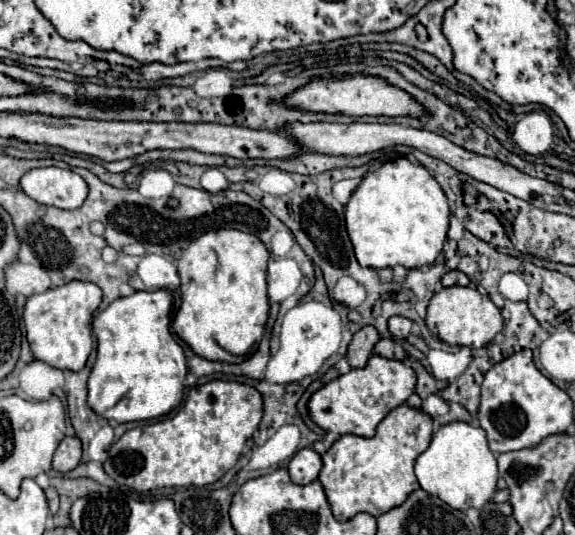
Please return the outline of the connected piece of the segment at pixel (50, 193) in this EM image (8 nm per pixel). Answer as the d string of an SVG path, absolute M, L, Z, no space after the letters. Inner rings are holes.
M50 166L26 172L20 178L20 190L38 204L74 210L86 200L88 186L76 172Z

